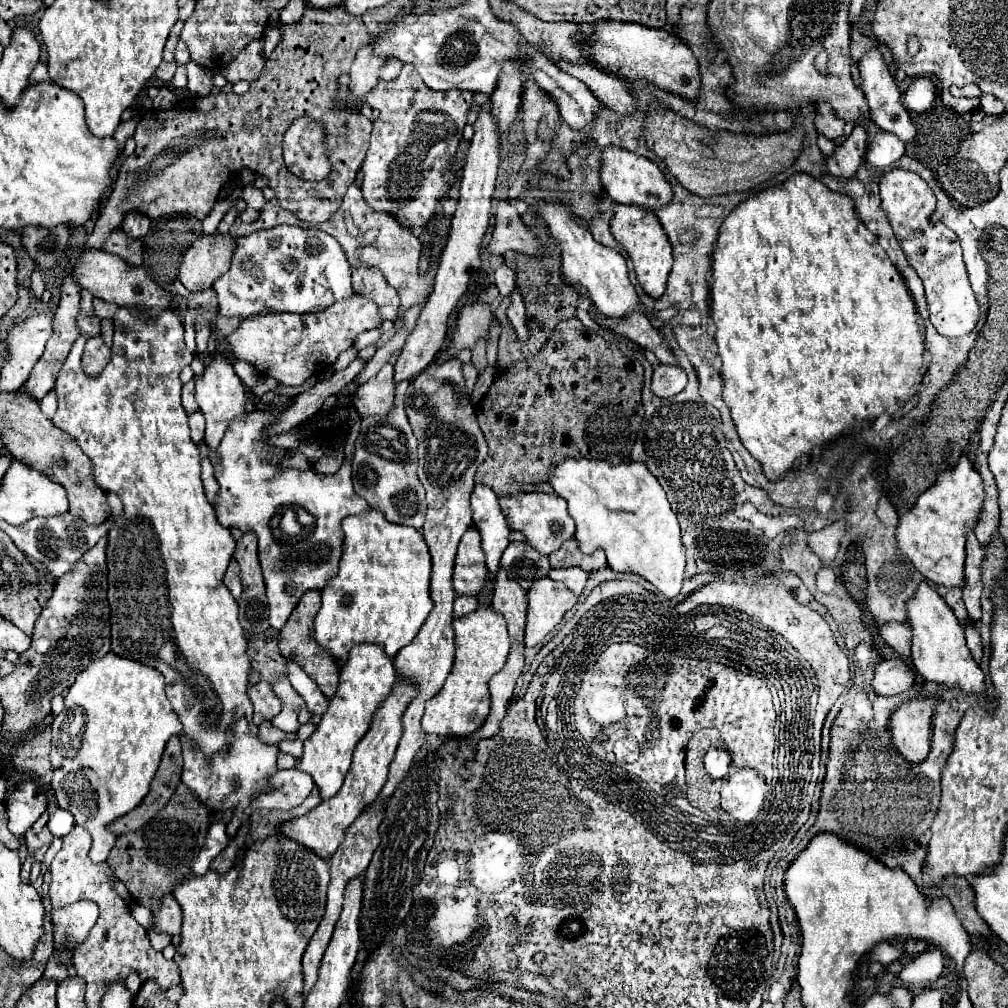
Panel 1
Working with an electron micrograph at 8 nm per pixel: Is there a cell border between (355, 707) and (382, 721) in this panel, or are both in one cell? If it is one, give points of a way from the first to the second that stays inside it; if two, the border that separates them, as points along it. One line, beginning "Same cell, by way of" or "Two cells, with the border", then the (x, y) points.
Two cells, with the border (340, 789), (342, 788), (345, 776), (348, 774), (356, 745), (368, 732), (376, 709), (390, 694), (397, 678)

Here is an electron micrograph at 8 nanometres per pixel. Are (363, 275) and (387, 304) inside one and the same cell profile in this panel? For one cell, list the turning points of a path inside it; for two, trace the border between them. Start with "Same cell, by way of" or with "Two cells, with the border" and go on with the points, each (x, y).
Same cell, by way of (380, 287)

